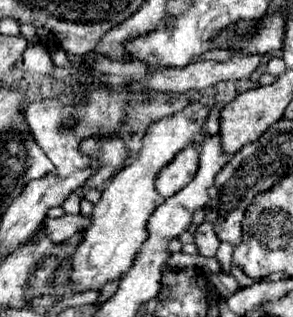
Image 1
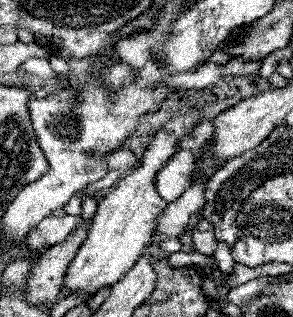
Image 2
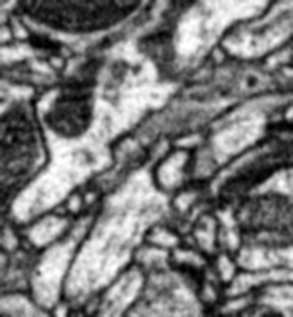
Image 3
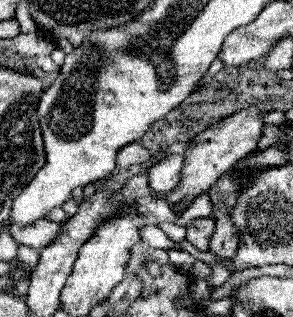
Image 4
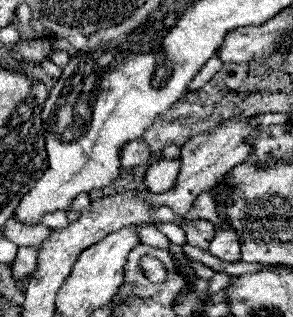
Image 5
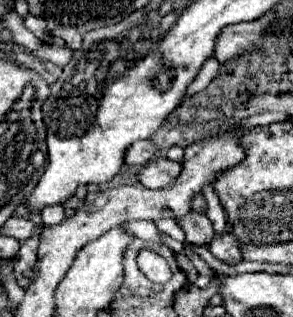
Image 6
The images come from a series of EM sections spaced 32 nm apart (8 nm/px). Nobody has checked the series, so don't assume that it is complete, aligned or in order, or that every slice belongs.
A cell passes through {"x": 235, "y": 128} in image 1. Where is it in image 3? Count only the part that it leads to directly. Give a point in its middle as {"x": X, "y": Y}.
{"x": 243, "y": 126}

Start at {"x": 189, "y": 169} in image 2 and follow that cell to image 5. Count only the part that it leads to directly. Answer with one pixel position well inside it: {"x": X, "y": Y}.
{"x": 160, "y": 178}

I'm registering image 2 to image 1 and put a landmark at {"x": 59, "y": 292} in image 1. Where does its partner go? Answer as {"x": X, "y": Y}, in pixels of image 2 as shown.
{"x": 63, "y": 291}

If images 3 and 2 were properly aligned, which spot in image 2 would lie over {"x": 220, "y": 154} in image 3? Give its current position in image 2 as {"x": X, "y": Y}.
{"x": 219, "y": 158}

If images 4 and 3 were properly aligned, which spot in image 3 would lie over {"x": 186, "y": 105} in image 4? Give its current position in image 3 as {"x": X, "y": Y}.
{"x": 185, "y": 102}

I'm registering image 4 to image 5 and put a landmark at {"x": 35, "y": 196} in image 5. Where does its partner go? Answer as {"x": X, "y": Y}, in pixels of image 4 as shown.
{"x": 34, "y": 192}

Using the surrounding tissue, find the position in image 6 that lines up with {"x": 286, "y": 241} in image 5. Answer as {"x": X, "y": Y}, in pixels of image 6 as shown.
{"x": 284, "y": 241}

